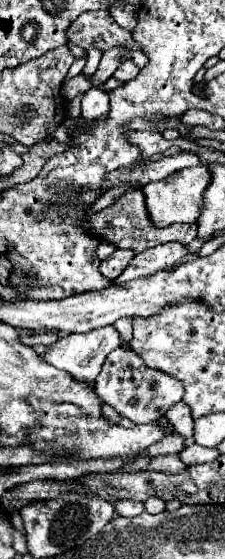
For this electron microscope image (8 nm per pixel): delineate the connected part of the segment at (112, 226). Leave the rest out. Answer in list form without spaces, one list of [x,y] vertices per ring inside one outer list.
[[[133,190],[123,194],[111,208],[105,208],[89,218],[91,230],[99,232],[103,240],[113,242],[117,248],[131,248],[137,254],[145,248],[165,244],[165,242],[181,242],[189,244],[195,238],[195,224],[171,224],[171,228],[151,228],[151,222],[147,220],[147,208],[143,208],[143,192]]]

